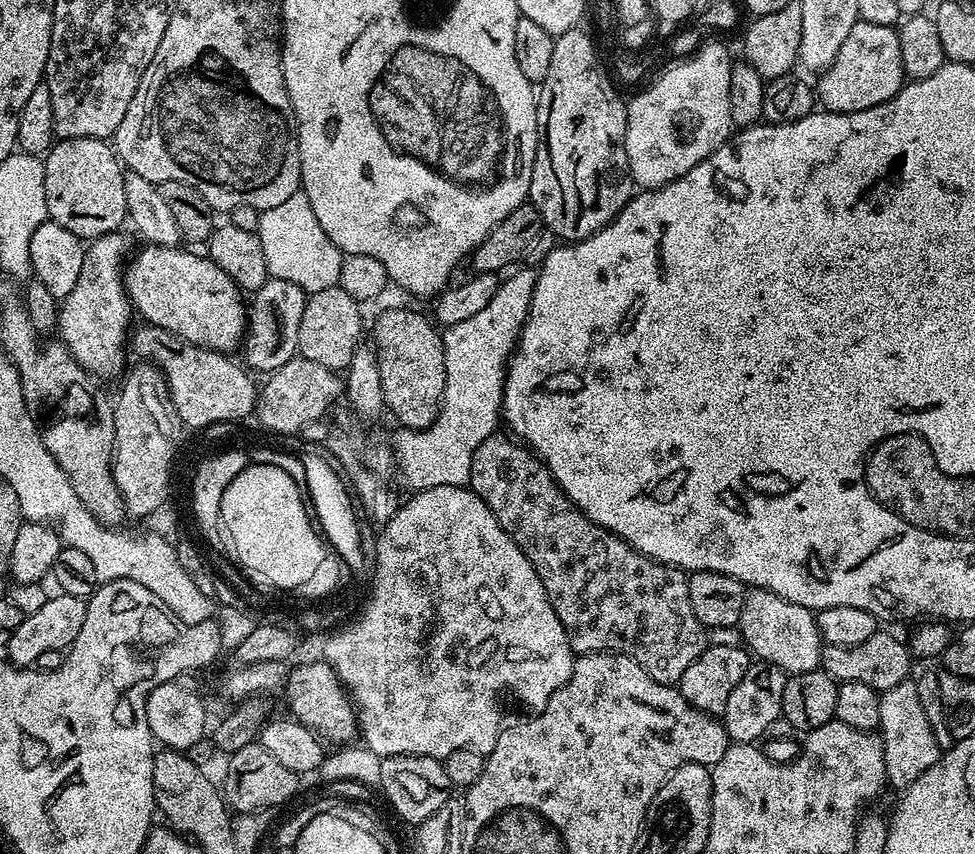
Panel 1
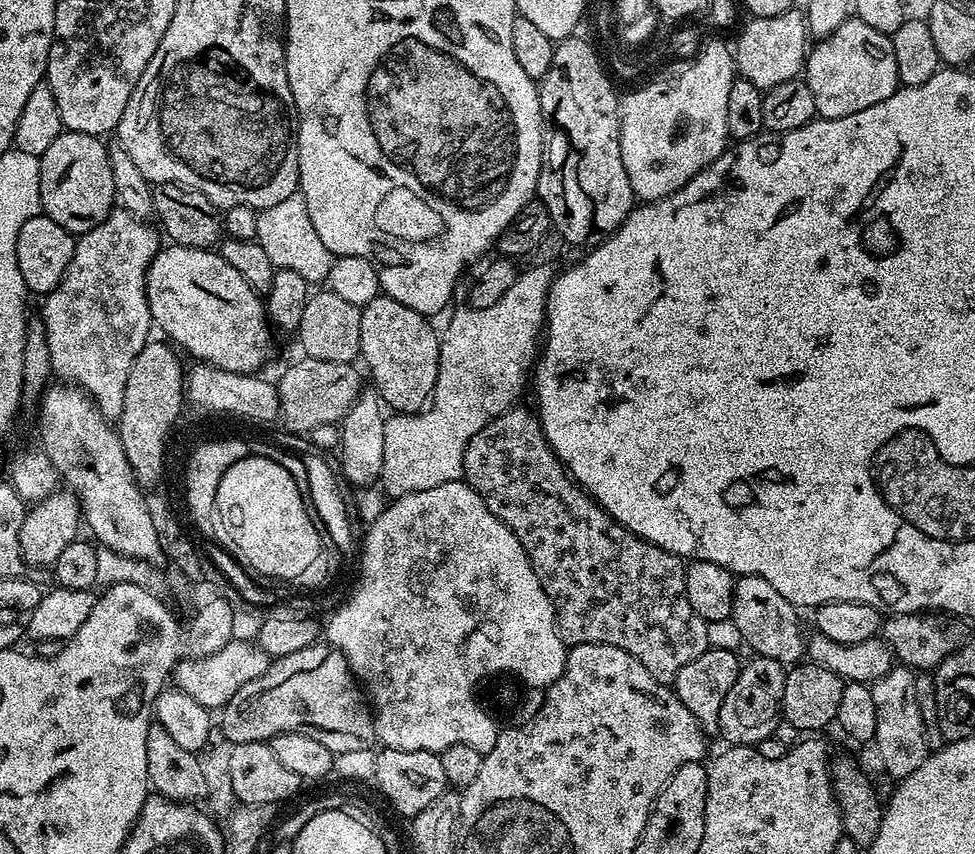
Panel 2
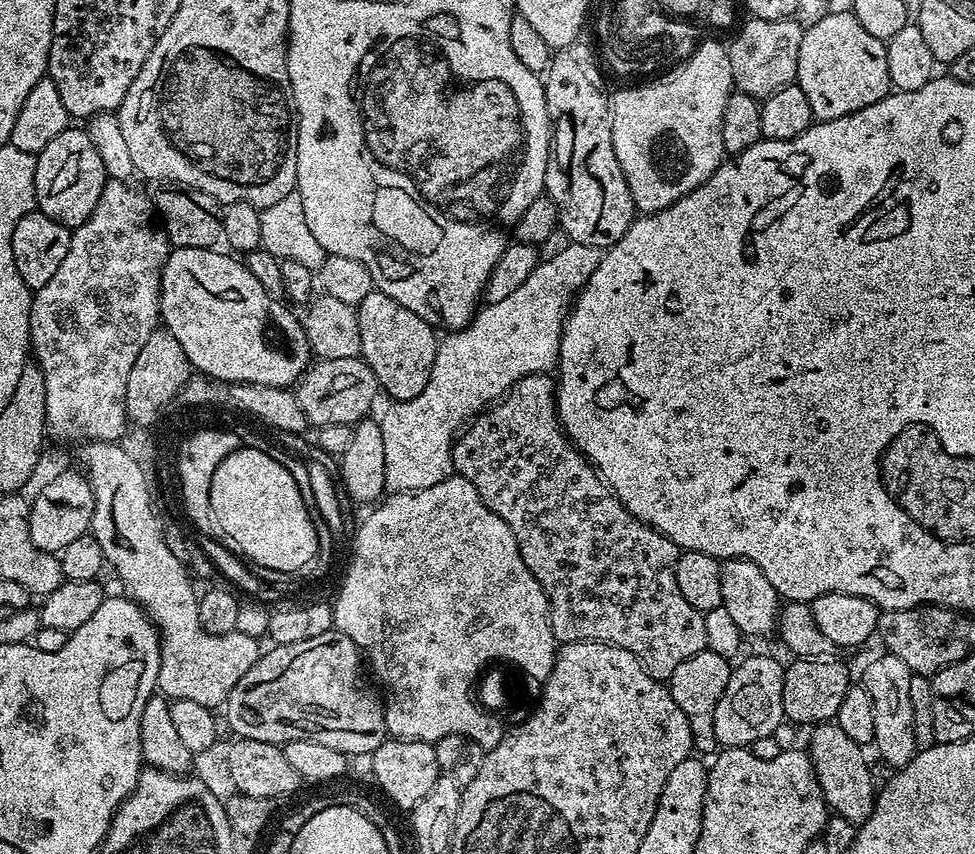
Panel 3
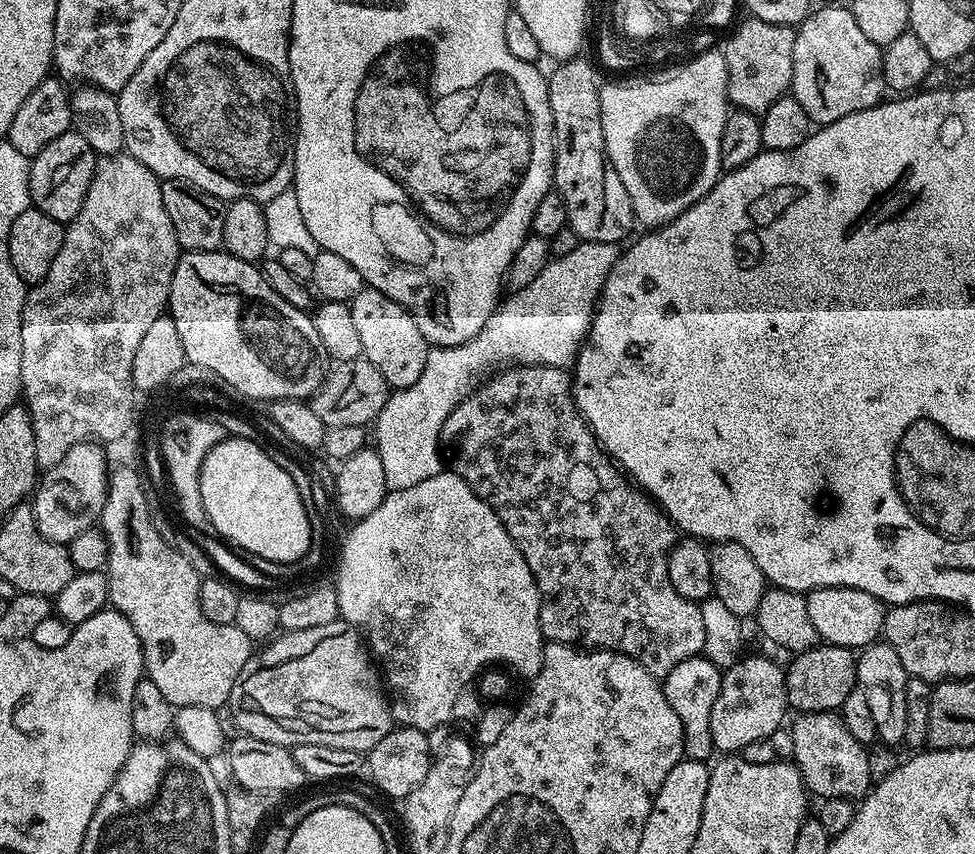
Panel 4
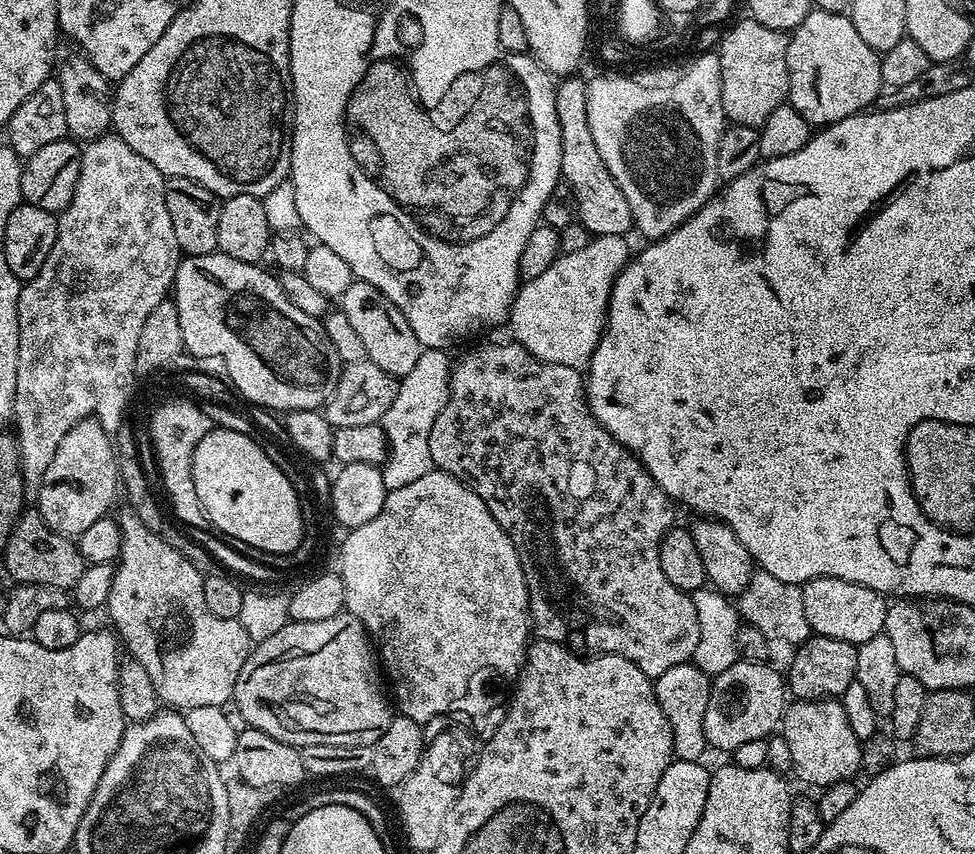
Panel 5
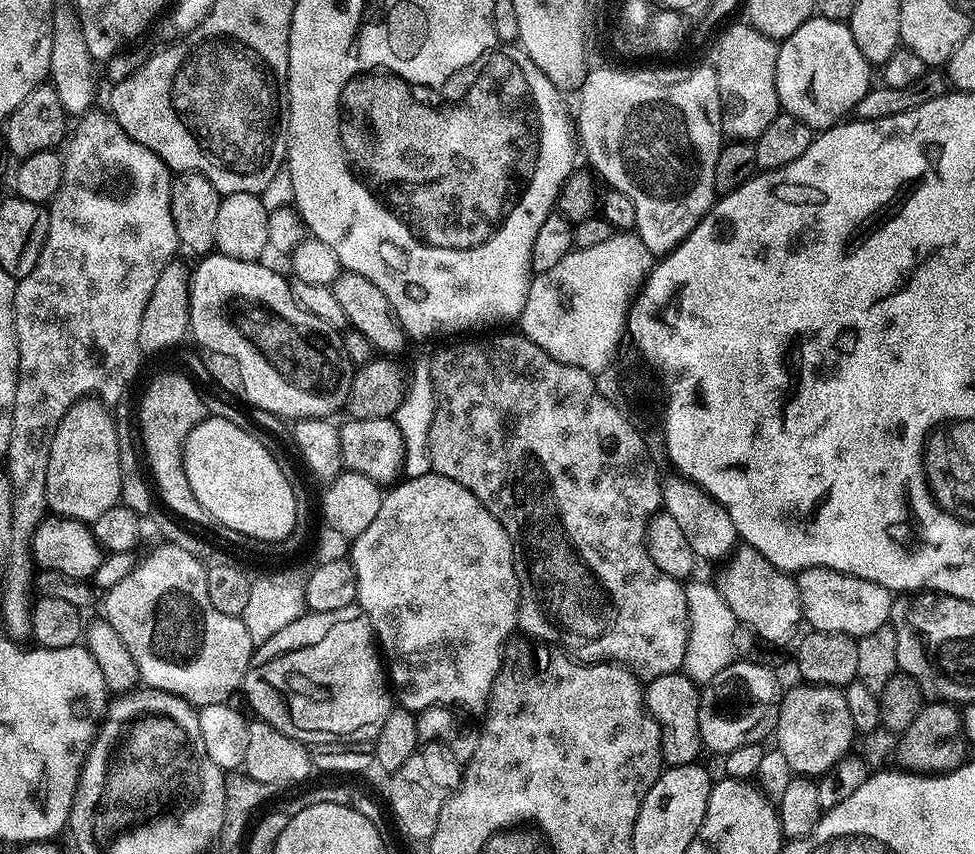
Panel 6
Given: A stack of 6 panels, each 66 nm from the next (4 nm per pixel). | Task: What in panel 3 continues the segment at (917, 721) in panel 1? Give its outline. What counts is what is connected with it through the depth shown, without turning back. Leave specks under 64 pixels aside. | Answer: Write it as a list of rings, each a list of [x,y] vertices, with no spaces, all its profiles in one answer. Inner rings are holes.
[[[891,654],[876,656],[864,668],[862,683],[870,694],[874,706],[874,738],[872,744],[876,752],[889,764],[889,769],[904,768],[917,754],[914,738],[914,706],[910,706],[910,666],[902,658]]]

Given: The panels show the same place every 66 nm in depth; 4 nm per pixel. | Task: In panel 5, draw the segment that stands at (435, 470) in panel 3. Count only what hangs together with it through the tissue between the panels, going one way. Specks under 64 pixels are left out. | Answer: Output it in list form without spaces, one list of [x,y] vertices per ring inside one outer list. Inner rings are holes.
[[[597,236],[588,245],[574,254],[562,254],[538,278],[523,281],[519,285],[516,299],[512,302],[510,325],[515,343],[521,344],[530,354],[546,362],[558,362],[581,370],[587,369],[590,358],[596,349],[596,343],[604,335],[608,300],[612,296],[612,287],[616,275],[621,272],[630,259],[629,241],[623,236]],[[424,348],[414,370],[397,383],[394,402],[390,402],[390,410],[384,415],[382,427],[388,439],[388,459],[384,461],[382,471],[385,477],[396,479],[397,488],[410,486],[410,482],[422,478],[422,474],[433,471],[430,426],[434,426],[434,418],[438,418],[448,401],[450,359],[446,353],[444,348]]]

